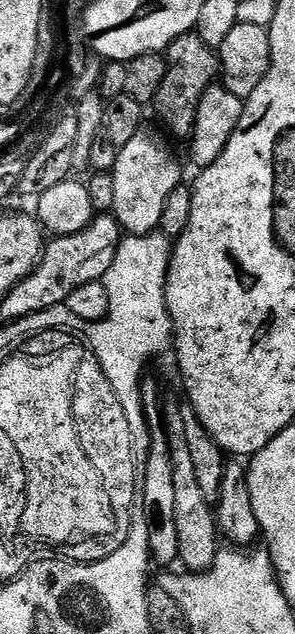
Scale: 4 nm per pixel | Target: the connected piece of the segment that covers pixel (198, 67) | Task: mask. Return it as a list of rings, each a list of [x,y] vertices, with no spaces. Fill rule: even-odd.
[[[195,32],[173,40],[173,44],[165,51],[167,71],[165,80],[161,80],[161,88],[157,88],[157,96],[153,109],[163,126],[175,138],[190,139],[197,120],[197,104],[201,104],[201,96],[210,86],[216,85],[221,74],[218,53]]]

